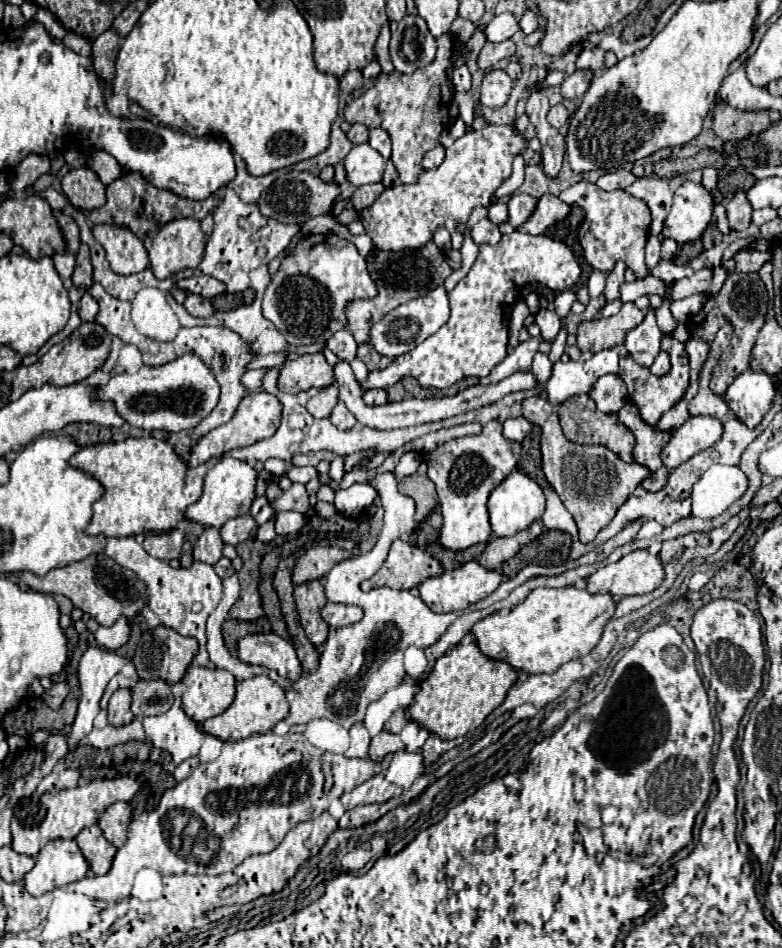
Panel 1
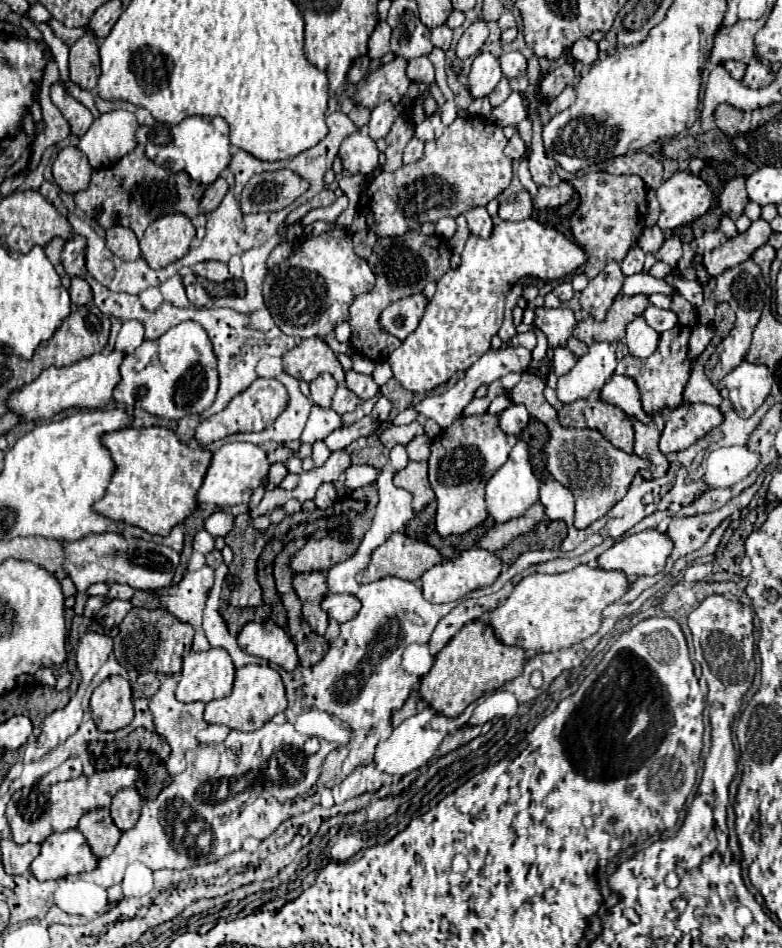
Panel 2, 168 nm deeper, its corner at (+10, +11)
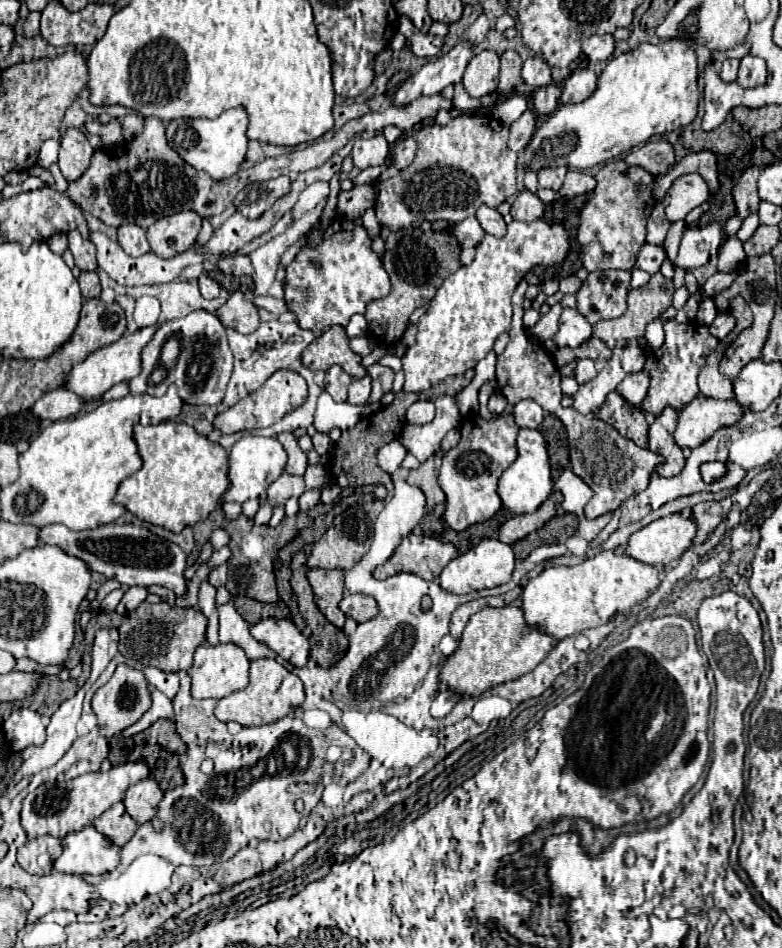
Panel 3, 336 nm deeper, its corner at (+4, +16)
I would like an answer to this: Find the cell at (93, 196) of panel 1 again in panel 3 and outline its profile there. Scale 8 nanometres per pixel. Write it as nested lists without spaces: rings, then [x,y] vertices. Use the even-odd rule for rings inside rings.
[[[68,128],[60,140],[58,166],[68,182],[78,180],[90,164],[94,148],[90,146],[86,134],[78,128]]]

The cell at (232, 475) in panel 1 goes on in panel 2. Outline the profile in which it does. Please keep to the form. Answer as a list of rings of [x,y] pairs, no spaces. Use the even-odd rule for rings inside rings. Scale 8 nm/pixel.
[[[226,443],[222,445],[210,461],[210,467],[204,475],[202,487],[196,493],[198,503],[212,503],[222,509],[230,509],[240,503],[248,503],[254,489],[262,485],[268,473],[268,461],[266,461],[266,451],[258,445],[252,443]]]

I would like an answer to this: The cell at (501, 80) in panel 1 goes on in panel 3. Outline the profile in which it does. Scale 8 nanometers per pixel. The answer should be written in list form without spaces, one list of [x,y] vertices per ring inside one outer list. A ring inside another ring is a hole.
[[[484,50],[468,62],[466,72],[462,76],[462,86],[472,98],[480,98],[496,90],[498,74],[500,74],[498,54],[492,50]]]

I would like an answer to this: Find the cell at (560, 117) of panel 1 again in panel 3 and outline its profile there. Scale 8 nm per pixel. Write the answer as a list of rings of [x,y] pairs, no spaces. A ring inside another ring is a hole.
[[[580,68],[580,70],[574,70],[570,74],[570,78],[564,82],[564,88],[562,88],[562,96],[560,96],[560,102],[562,104],[568,104],[568,102],[582,102],[586,98],[592,96],[594,88],[596,88],[596,72],[594,70],[588,70],[588,68]]]

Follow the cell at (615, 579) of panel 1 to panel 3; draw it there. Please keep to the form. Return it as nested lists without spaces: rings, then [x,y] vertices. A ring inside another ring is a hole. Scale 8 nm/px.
[[[670,514],[632,534],[626,544],[626,554],[644,564],[668,566],[692,546],[696,530],[698,524],[694,524],[694,518]]]

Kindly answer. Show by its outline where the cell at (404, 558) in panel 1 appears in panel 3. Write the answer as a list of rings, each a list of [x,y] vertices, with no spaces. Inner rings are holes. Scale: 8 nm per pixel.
[[[408,534],[396,548],[394,556],[384,566],[376,568],[374,576],[378,580],[386,580],[398,572],[412,572],[424,580],[436,580],[442,568],[456,556],[458,550],[454,544],[446,544],[430,536]]]

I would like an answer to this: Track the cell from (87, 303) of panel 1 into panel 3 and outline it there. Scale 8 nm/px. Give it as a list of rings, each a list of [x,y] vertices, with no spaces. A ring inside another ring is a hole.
[[[82,272],[82,274],[78,276],[78,282],[80,282],[82,296],[84,296],[86,300],[100,296],[100,280],[98,280],[98,274],[96,274],[96,272]]]

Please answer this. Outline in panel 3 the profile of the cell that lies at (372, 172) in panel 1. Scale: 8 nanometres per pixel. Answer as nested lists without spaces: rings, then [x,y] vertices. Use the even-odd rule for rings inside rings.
[[[376,134],[374,138],[358,138],[352,148],[352,160],[354,166],[364,170],[370,166],[382,166],[390,154],[390,146],[382,134]]]

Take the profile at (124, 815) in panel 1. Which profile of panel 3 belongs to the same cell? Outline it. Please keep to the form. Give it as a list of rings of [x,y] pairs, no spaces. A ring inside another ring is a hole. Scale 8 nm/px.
[[[154,778],[140,780],[138,784],[130,786],[128,792],[126,792],[126,798],[124,798],[126,812],[138,824],[144,824],[144,822],[148,822],[156,816],[162,796],[164,796],[164,792],[160,790],[160,786]]]

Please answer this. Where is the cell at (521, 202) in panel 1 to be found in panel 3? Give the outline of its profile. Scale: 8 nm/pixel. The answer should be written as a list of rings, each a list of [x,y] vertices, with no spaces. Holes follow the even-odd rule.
[[[524,190],[524,192],[518,194],[518,198],[514,200],[510,214],[512,214],[514,220],[520,220],[520,222],[538,220],[538,218],[544,216],[544,202],[542,202],[536,194]]]

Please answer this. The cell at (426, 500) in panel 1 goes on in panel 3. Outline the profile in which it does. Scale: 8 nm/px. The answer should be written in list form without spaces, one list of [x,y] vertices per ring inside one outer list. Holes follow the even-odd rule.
[[[431,456],[426,462],[422,462],[416,470],[410,470],[410,476],[408,476],[408,482],[412,486],[418,486],[426,494],[428,510],[432,510],[436,504],[444,502],[444,498],[446,498],[442,488],[438,486],[438,480],[436,480],[441,464],[441,457]]]

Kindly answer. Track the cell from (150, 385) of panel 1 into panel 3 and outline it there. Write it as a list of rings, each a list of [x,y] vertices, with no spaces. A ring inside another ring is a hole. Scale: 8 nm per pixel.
[[[194,310],[184,318],[170,320],[160,326],[160,330],[154,334],[150,344],[142,352],[142,372],[130,380],[130,394],[162,396],[170,384],[176,384],[180,396],[188,404],[220,404],[230,374],[232,374],[232,352],[226,340],[224,324],[218,320],[218,316],[206,310]],[[174,336],[180,338],[180,356],[174,368],[166,368],[160,360],[160,352],[162,346]],[[150,374],[152,374],[152,392],[150,392]]]

